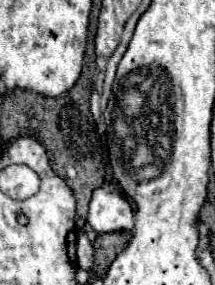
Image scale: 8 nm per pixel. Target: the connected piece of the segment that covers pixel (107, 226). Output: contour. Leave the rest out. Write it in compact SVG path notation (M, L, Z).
M103 186L95 188L89 204L87 222L97 234L131 230L133 220L133 210L121 192L113 192Z

